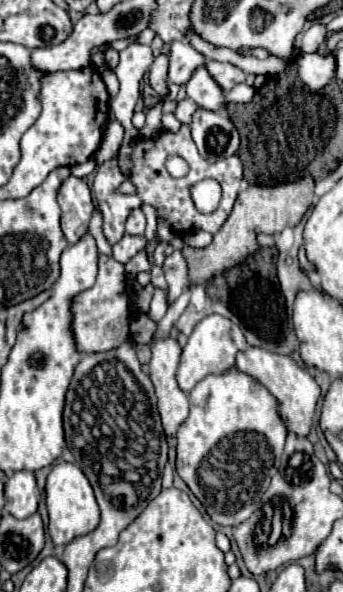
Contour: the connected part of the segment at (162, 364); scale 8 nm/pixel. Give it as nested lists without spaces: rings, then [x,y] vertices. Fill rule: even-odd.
[[[162,339],[152,341],[152,359],[150,359],[150,379],[156,387],[158,413],[162,419],[164,433],[174,437],[178,427],[188,417],[188,395],[176,383],[178,359],[182,349],[176,341]]]

